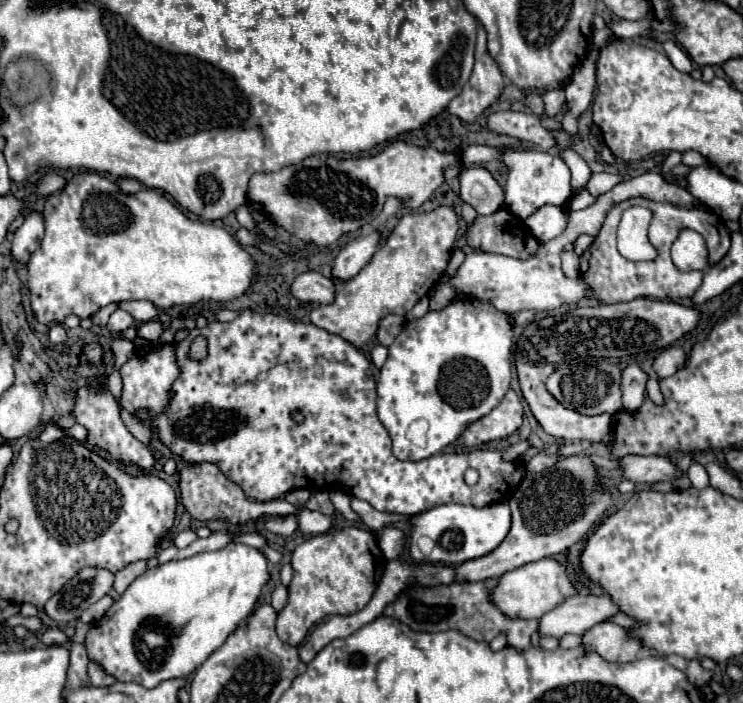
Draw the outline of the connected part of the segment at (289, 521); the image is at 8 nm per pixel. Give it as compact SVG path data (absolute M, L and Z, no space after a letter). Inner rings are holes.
M295 514L291 516L275 516L265 520L265 528L279 536L293 536L299 530L299 520Z

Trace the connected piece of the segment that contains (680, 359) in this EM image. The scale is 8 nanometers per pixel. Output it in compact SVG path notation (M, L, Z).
M667 346L653 362L653 370L659 378L667 378L671 374L675 374L679 368L683 368L685 364L685 352L679 346Z

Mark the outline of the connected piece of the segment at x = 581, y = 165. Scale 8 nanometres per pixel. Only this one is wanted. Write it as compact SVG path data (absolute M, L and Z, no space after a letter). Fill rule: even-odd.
M565 148L565 150L561 152L561 158L565 160L565 164L567 164L569 170L571 170L571 176L573 176L571 186L573 186L575 190L583 188L583 186L587 184L587 180L591 178L591 170L589 170L587 162L585 162L575 150L569 150L569 148Z

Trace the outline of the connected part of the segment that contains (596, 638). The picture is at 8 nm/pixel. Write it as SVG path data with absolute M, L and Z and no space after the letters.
M601 622L583 634L581 646L585 652L595 652L607 662L631 662L641 650L641 642L617 624Z

